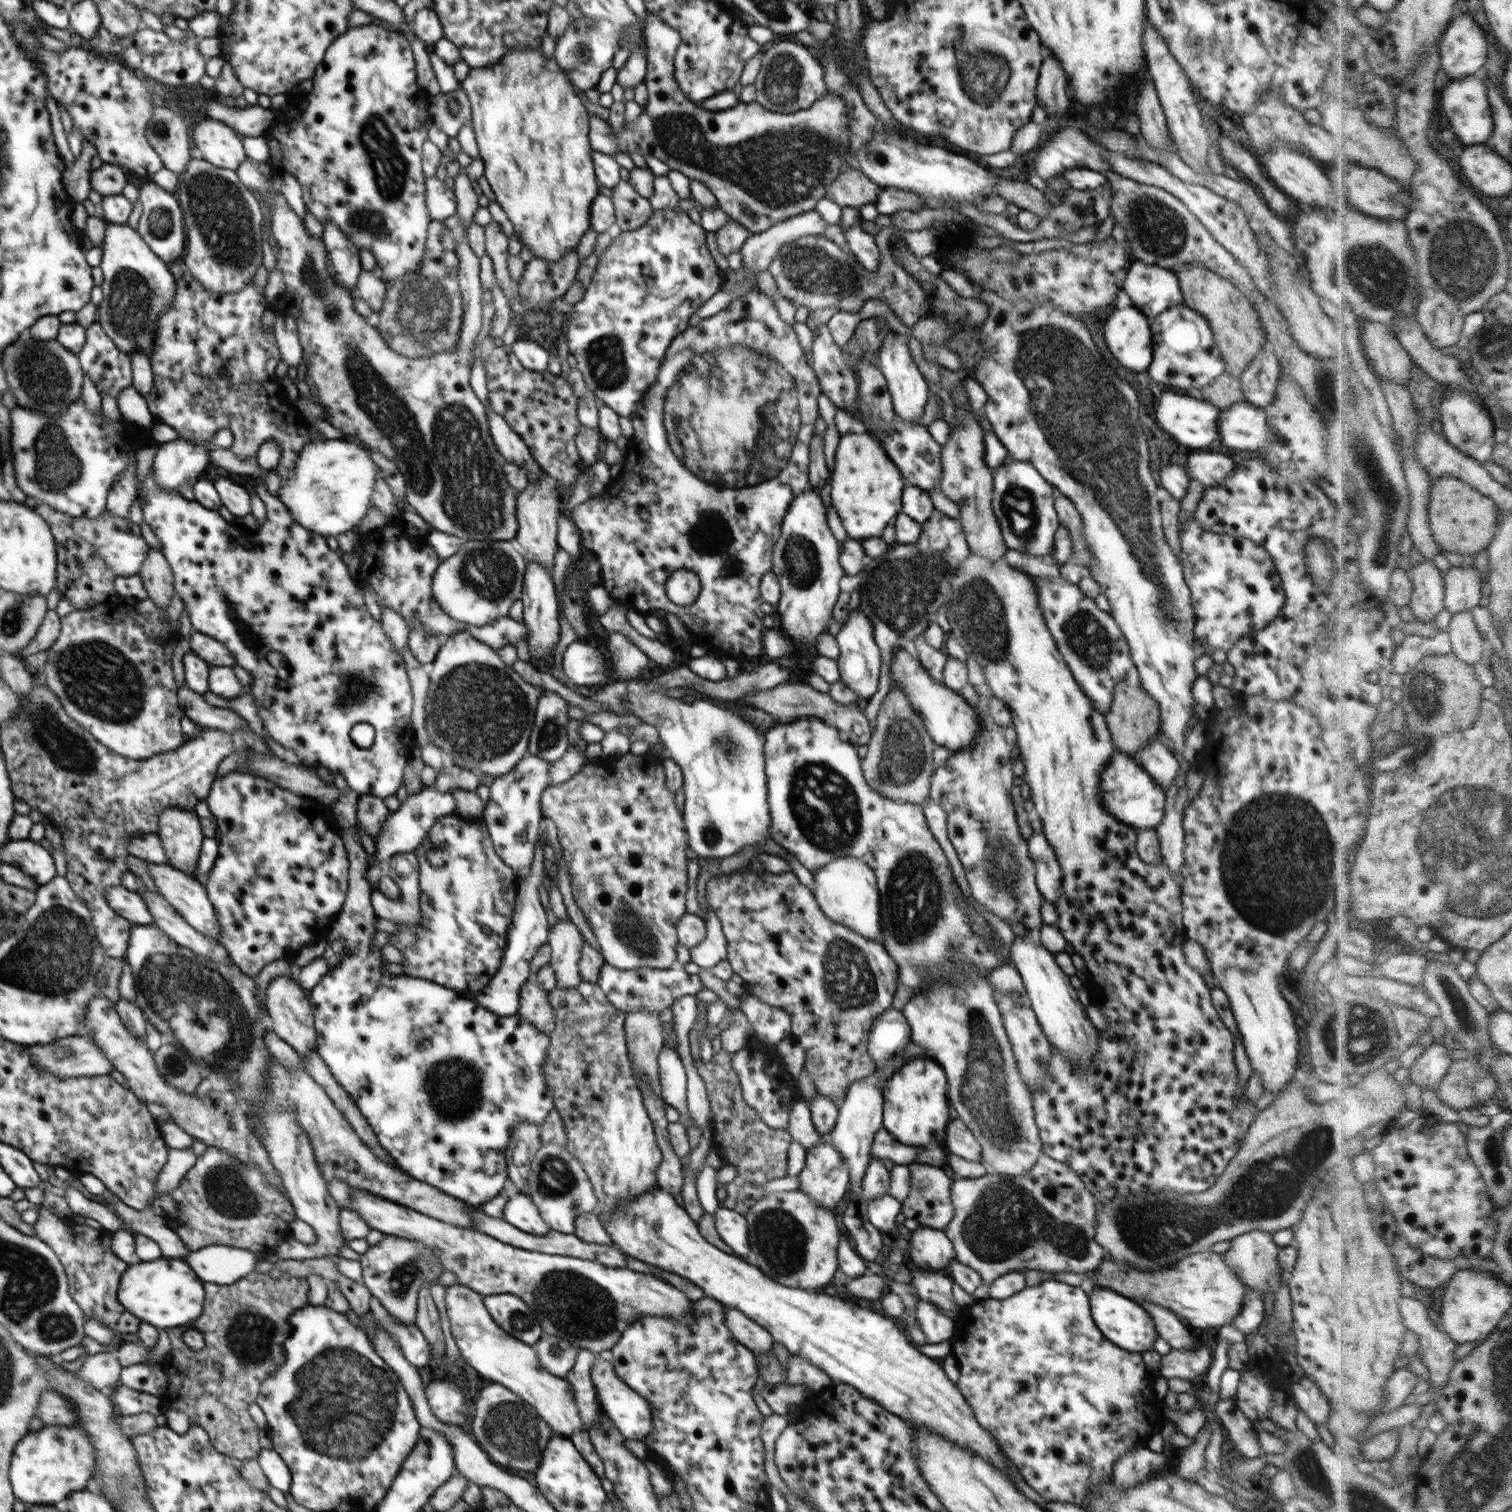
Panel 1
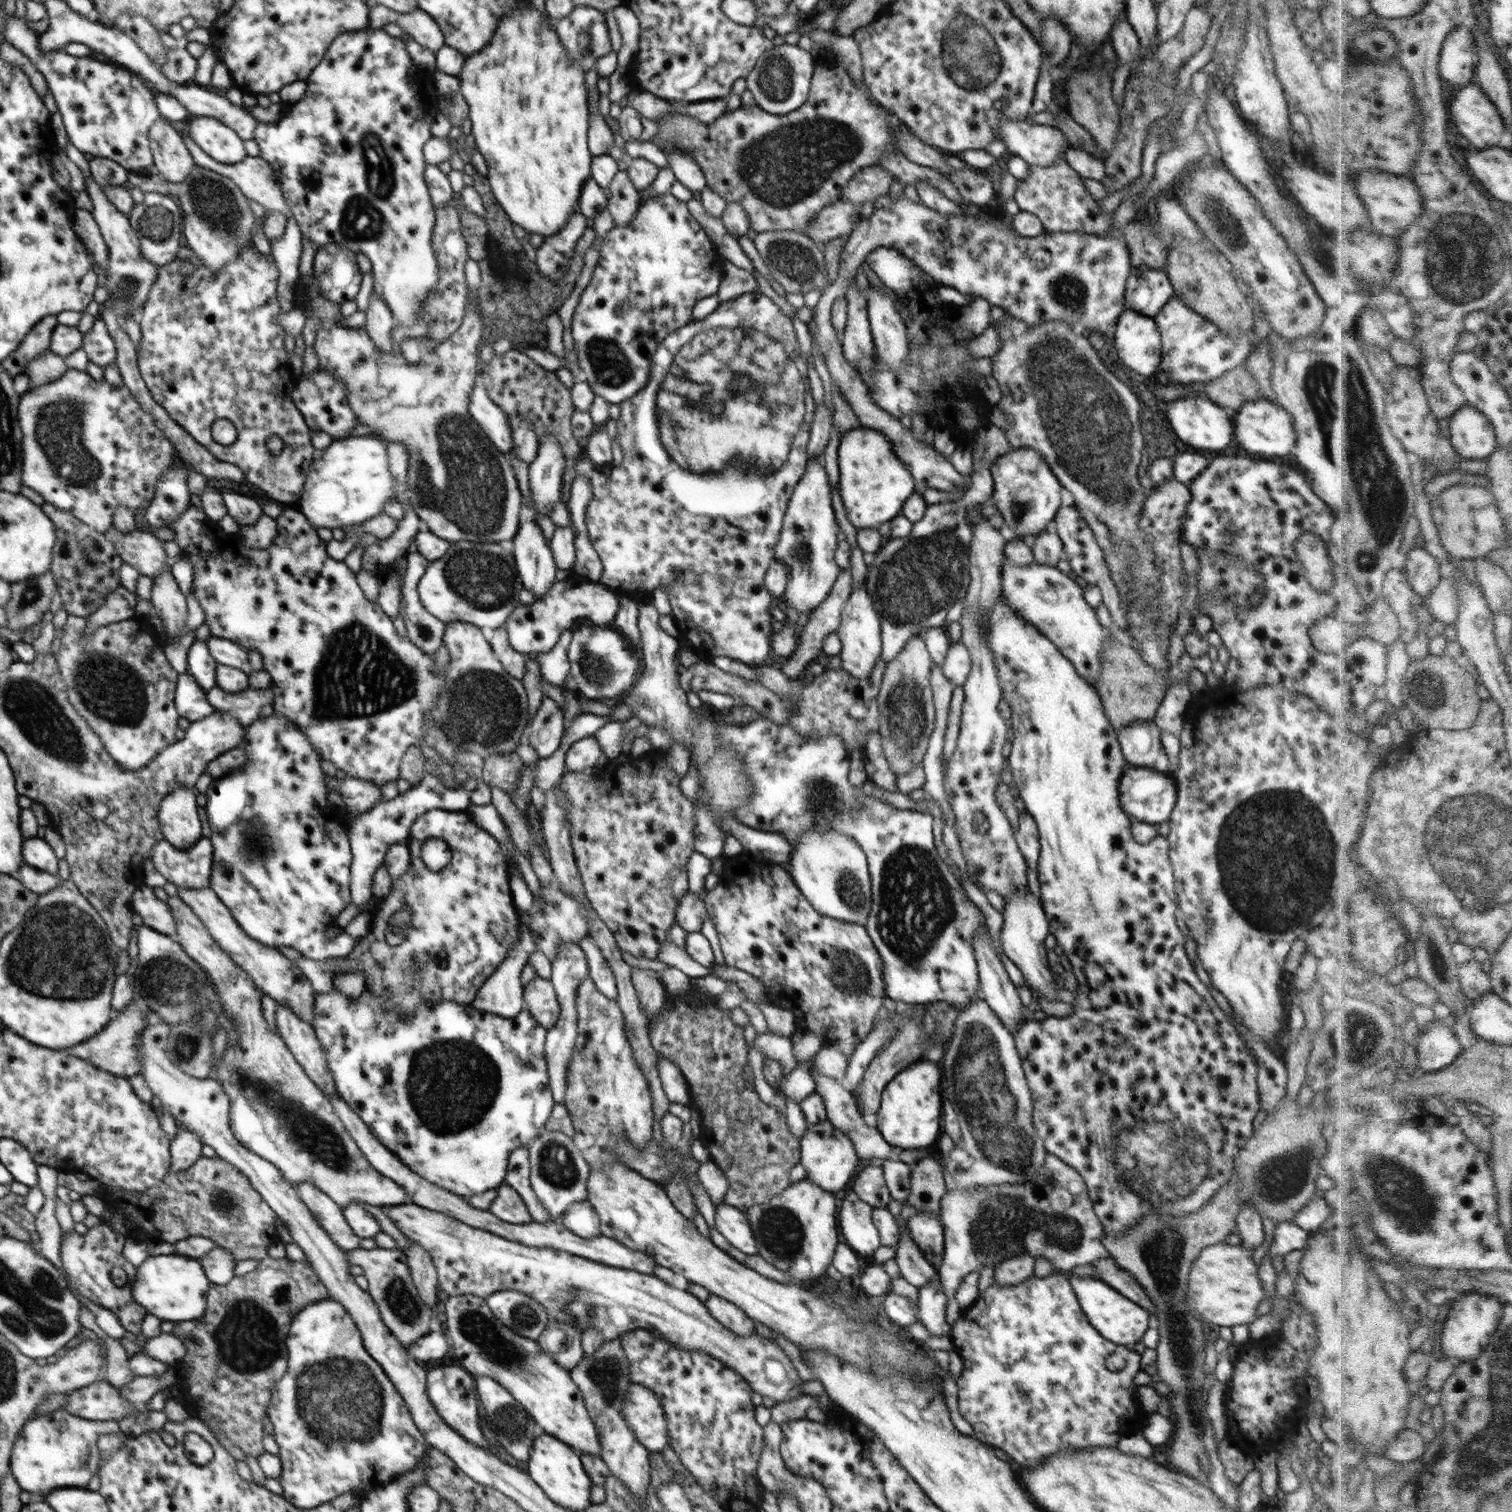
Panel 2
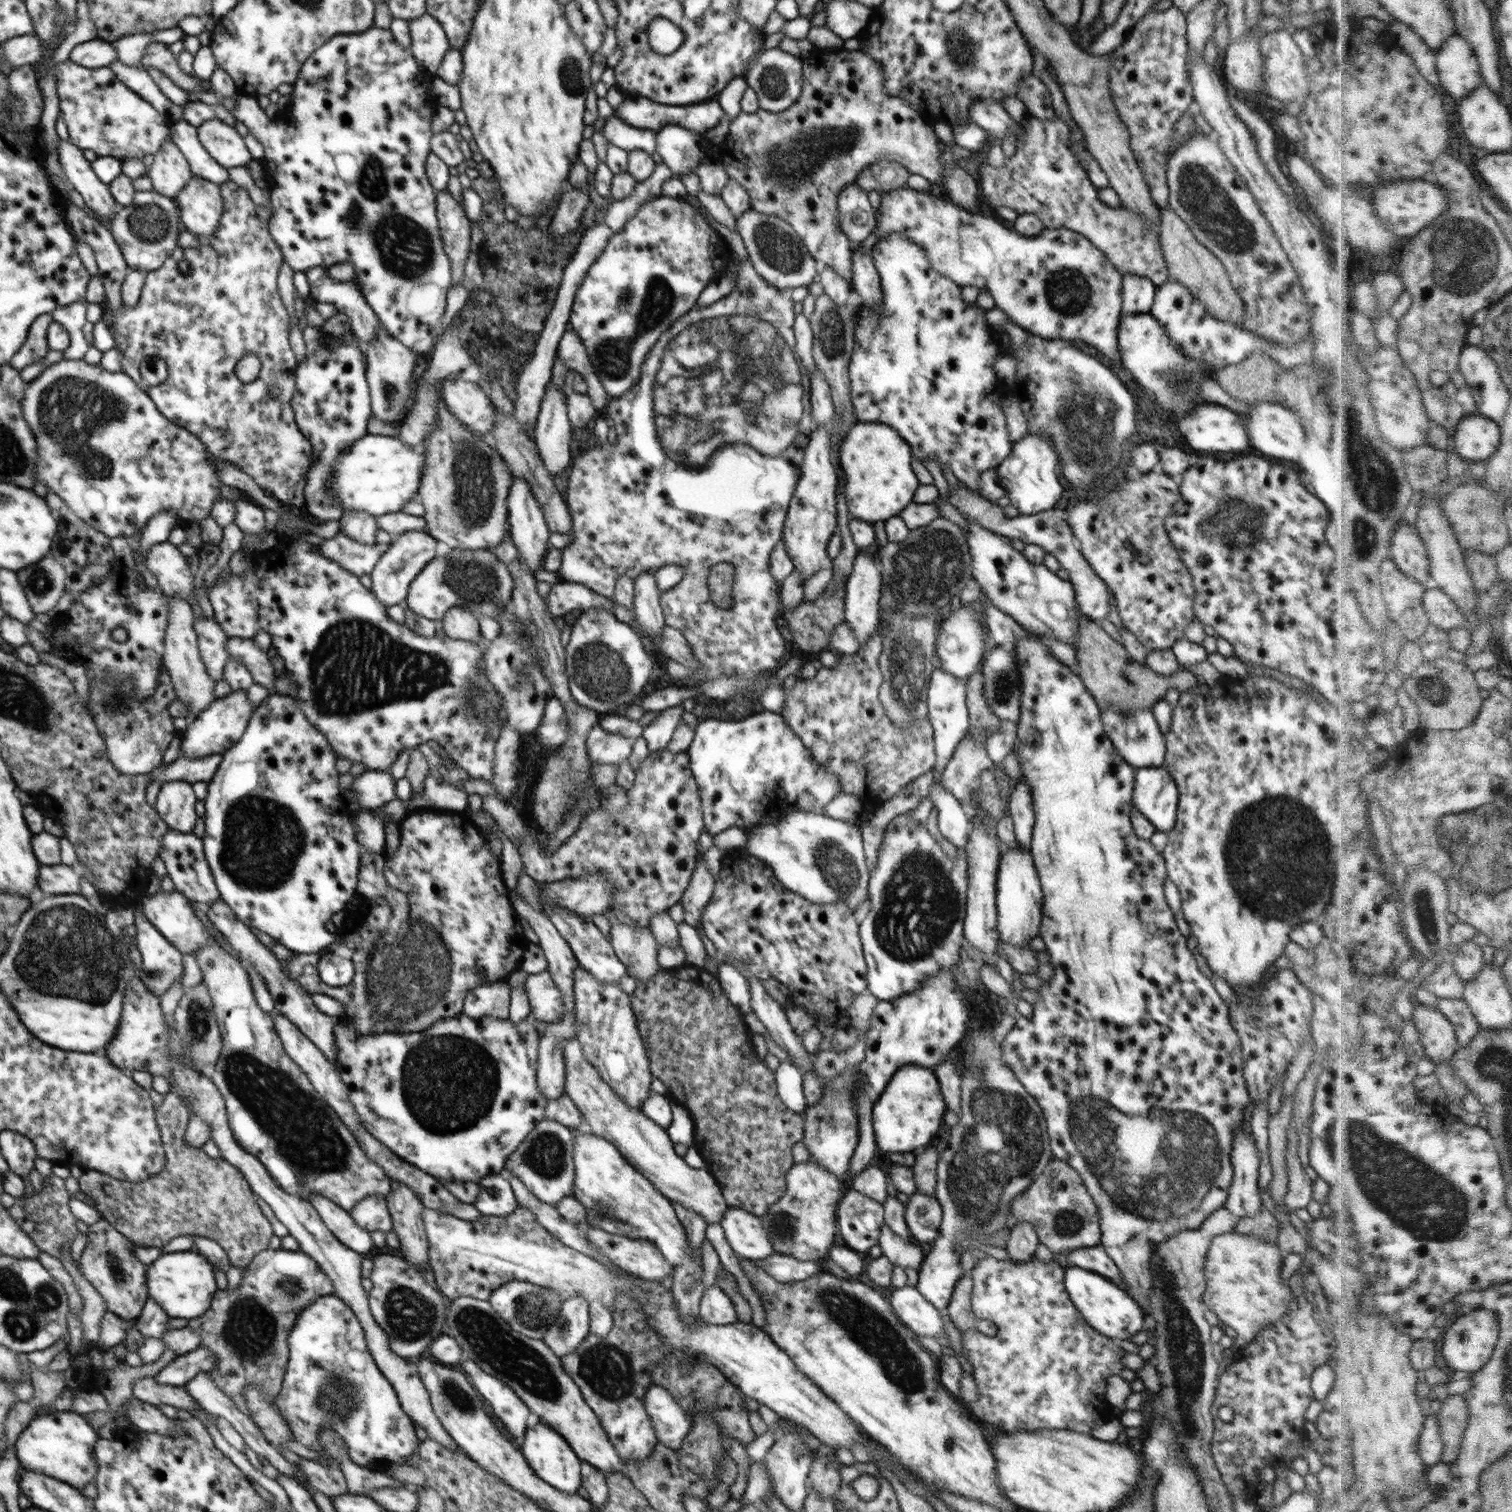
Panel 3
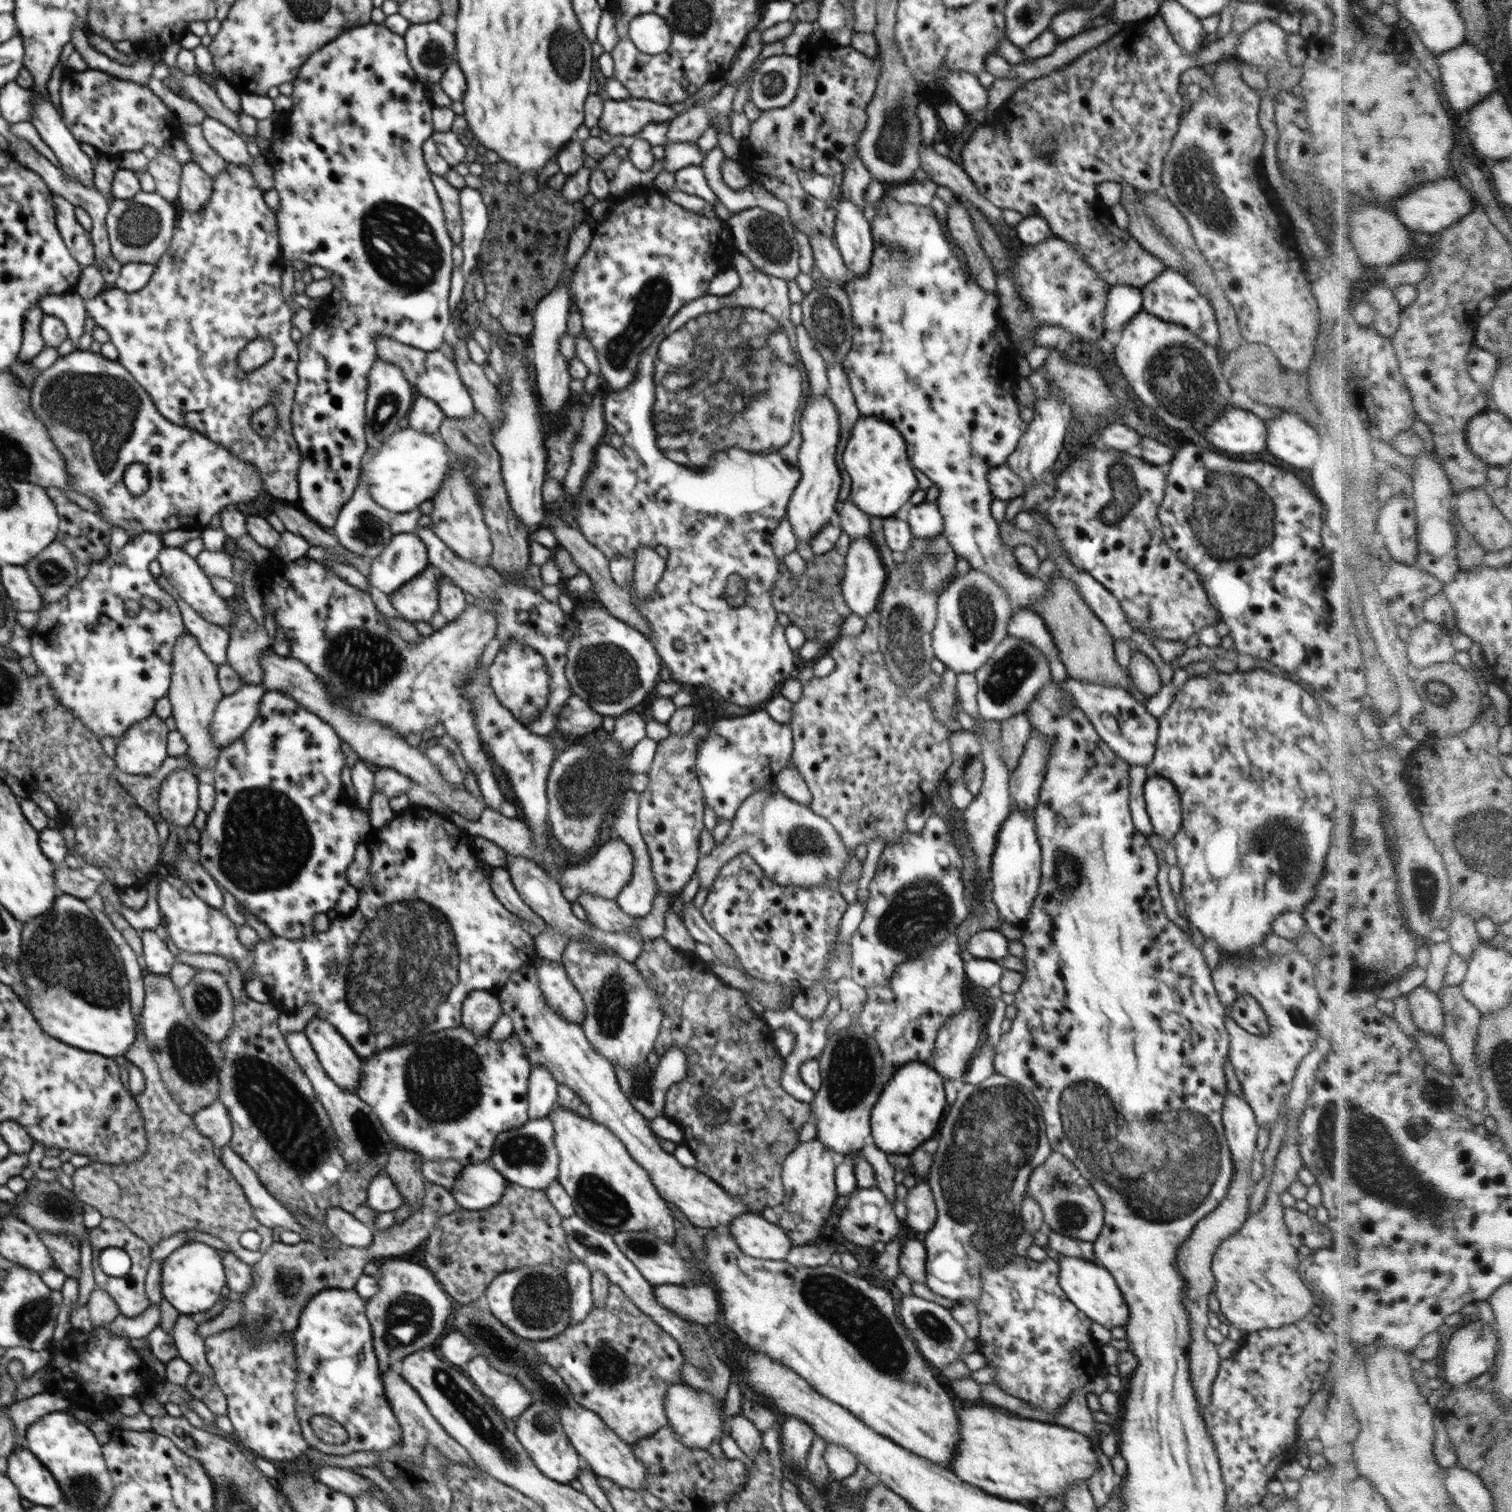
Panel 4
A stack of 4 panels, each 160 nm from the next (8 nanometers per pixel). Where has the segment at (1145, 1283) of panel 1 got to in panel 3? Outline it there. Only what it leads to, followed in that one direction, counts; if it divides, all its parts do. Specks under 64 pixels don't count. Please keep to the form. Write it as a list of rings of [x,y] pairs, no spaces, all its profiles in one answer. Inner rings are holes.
[[[1232,1232],[1212,1239],[1203,1270],[1206,1281],[1203,1304],[1216,1313],[1222,1326],[1236,1331],[1236,1346],[1242,1342],[1248,1344],[1258,1330],[1276,1324],[1286,1316],[1294,1296],[1290,1287],[1286,1288],[1283,1283],[1282,1258],[1276,1244],[1254,1235]]]

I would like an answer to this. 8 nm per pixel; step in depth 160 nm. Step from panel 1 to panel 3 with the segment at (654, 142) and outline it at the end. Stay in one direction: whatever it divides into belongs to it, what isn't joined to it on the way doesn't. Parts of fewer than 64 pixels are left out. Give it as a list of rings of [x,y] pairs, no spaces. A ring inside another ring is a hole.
[[[844,49],[836,51],[836,54],[810,54],[801,60],[803,86],[798,101],[780,113],[768,113],[761,109],[752,114],[741,111],[736,119],[731,120],[727,145],[722,154],[712,150],[714,156],[709,158],[720,162],[728,179],[735,178],[748,191],[752,210],[786,221],[819,264],[831,266],[834,272],[848,281],[852,291],[855,290],[851,267],[853,252],[850,240],[842,233],[838,221],[837,198],[840,191],[855,182],[866,167],[880,159],[903,164],[909,173],[920,174],[939,187],[943,176],[943,146],[929,121],[920,117],[904,99],[886,94],[880,63],[865,52]]]

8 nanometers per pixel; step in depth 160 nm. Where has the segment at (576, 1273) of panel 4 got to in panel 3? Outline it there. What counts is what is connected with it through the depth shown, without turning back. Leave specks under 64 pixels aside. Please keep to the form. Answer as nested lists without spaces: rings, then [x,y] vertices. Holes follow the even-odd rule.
[[[577,1294],[562,1302],[559,1313],[558,1323],[544,1336],[548,1348],[557,1357],[575,1352],[589,1335],[589,1302]]]

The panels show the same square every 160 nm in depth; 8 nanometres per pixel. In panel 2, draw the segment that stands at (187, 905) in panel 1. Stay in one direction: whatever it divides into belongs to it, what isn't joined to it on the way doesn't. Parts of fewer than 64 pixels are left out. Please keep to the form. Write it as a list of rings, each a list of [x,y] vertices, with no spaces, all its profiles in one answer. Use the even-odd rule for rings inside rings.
[[[177,886],[177,891],[177,896],[192,909],[192,912],[208,929],[215,943],[249,974],[258,990],[272,997],[276,1002],[288,1005],[313,1028],[313,1008],[316,992],[312,988],[308,977],[304,976],[302,969],[277,949],[264,946],[252,940],[240,928],[228,907],[218,898],[218,895],[211,887],[191,889]]]

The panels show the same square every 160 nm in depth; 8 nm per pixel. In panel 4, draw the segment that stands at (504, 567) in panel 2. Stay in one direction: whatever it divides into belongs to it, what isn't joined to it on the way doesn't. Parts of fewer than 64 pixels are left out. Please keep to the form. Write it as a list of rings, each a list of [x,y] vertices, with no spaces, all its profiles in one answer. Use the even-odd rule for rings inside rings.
[[[427,567],[389,596],[393,608],[408,622],[430,622],[439,611],[438,583],[444,576],[437,568]]]

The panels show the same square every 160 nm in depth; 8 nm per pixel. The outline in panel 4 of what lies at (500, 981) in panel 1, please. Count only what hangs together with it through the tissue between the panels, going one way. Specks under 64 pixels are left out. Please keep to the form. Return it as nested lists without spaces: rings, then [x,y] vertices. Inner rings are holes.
[[[496,990],[472,991],[463,1002],[461,1024],[474,1036],[484,1036],[502,1015],[502,1005]]]

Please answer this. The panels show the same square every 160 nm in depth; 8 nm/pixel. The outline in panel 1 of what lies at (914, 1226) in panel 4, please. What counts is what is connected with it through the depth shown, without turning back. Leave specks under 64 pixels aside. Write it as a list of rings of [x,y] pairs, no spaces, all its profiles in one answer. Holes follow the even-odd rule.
[[[923,1225],[912,1231],[907,1251],[912,1264],[926,1271],[946,1272],[955,1256],[944,1230]]]

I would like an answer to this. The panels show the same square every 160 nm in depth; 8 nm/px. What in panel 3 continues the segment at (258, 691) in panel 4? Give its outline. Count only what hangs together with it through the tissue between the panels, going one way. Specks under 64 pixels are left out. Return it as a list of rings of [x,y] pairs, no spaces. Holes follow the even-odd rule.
[[[248,690],[234,691],[222,699],[216,699],[208,709],[200,712],[188,723],[186,731],[182,733],[180,755],[186,758],[222,755],[240,740],[254,710],[252,703],[248,700]]]

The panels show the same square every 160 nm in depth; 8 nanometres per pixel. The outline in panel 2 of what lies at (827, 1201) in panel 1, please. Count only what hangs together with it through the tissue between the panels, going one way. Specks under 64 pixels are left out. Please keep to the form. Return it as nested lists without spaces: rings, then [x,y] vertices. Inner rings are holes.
[[[830,1120],[810,1125],[799,1143],[801,1144],[800,1162],[806,1170],[806,1180],[810,1180],[824,1191],[834,1193],[842,1190],[850,1182],[858,1166],[859,1156],[856,1154],[851,1138],[830,1123]]]

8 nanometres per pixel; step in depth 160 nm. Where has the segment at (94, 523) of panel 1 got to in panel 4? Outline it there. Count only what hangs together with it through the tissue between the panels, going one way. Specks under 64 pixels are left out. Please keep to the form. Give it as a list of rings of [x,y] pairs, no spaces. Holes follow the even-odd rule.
[[[166,547],[158,553],[158,562],[162,567],[161,576],[168,579],[168,583],[172,585],[172,589],[180,595],[182,600],[186,602],[194,611],[199,613],[210,624],[216,624],[220,628],[228,629],[232,623],[232,616],[228,611],[228,605],[222,597],[218,596],[212,587],[210,577],[200,569],[196,560],[189,556],[181,547]]]

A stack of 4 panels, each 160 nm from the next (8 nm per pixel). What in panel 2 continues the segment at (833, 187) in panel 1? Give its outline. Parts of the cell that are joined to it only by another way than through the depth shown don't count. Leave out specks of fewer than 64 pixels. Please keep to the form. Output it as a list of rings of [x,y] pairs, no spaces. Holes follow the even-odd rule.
[[[878,164],[864,167],[842,189],[840,200],[847,200],[857,207],[865,202],[874,203],[877,198],[889,192],[892,177],[894,178]]]

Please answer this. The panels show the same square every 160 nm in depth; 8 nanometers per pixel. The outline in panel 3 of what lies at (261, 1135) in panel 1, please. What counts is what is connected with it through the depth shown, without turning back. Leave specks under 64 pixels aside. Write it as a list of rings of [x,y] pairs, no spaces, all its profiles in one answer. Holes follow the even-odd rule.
[[[312,1195],[309,1201],[314,1205],[322,1222],[344,1246],[358,1254],[370,1255],[374,1246],[370,1234],[354,1222],[349,1211],[322,1195]]]

